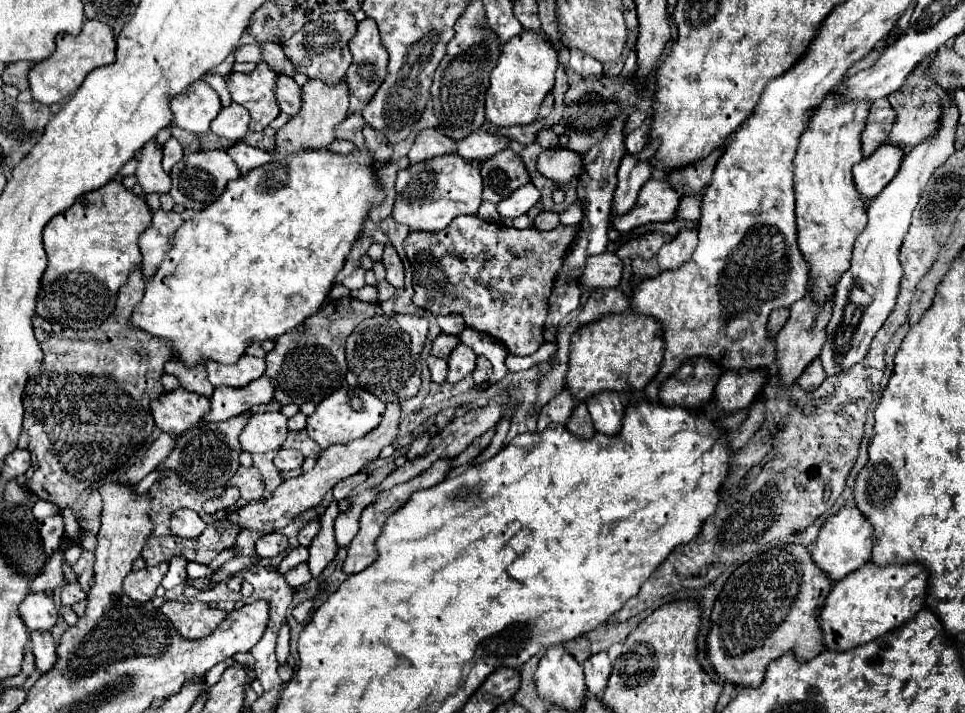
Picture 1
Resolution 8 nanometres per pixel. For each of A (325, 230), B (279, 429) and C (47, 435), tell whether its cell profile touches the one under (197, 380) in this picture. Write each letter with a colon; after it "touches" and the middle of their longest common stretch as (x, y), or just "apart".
A: touches (186, 364)
B: apart
C: touches (165, 362)

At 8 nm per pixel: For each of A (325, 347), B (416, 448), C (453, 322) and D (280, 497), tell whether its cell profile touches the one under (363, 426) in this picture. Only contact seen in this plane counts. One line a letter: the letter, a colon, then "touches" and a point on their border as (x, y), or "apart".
A: touches (330, 393)
B: apart
C: apart
D: touches (361, 436)

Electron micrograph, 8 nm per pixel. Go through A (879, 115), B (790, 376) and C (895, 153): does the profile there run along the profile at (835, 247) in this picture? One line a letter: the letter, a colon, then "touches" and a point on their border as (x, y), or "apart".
A: touches (862, 131)
B: touches (816, 301)
C: touches (854, 181)

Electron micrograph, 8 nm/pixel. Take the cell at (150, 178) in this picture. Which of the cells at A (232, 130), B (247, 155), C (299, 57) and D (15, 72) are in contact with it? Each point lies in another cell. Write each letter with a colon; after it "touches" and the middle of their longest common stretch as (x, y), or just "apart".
A: apart
B: apart
C: apart
D: apart

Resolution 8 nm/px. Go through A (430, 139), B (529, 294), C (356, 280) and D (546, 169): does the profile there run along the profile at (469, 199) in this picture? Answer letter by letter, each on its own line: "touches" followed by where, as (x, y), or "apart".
A: touches (433, 156)
B: touches (445, 226)
C: apart
D: apart

